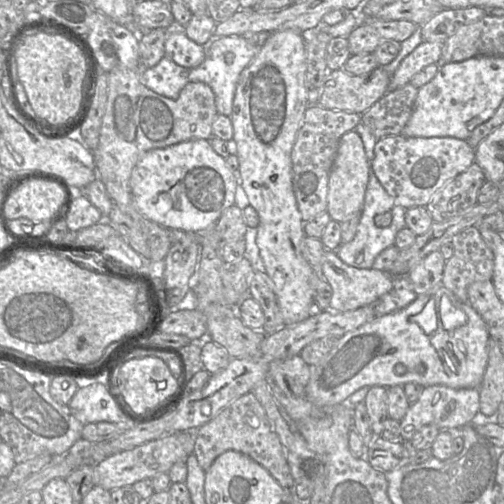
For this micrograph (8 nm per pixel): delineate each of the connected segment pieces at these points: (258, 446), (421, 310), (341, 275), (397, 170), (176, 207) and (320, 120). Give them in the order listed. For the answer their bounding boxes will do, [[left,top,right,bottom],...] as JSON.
[[193,392,295,491],[306,290,489,409],[321,250,392,312],[371,135,475,209],[130,139,238,233],[292,105,361,222]]

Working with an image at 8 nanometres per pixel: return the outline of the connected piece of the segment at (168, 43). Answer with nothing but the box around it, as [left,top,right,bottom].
[165,29,205,68]

